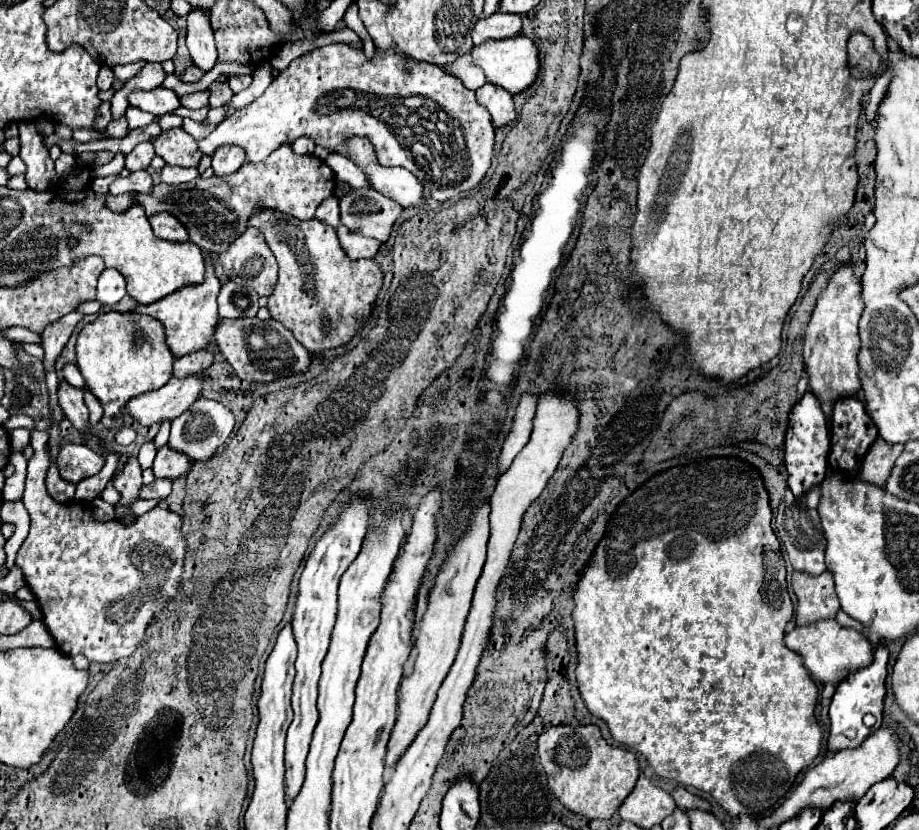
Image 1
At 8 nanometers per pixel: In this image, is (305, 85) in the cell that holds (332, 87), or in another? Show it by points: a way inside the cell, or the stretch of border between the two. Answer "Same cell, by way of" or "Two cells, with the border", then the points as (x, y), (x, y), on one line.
Same cell, by way of (318, 89)

